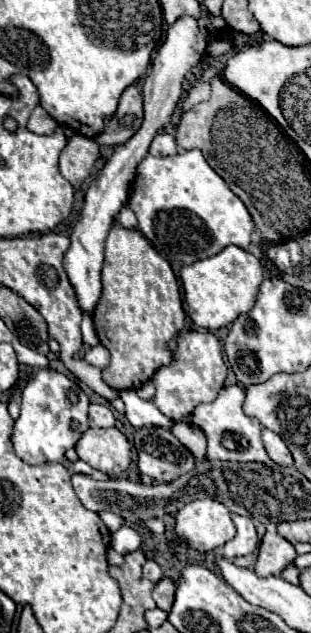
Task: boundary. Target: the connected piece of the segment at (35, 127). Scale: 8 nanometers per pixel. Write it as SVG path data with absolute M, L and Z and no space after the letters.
M36 105L36 109L32 111L26 127L32 133L38 133L38 135L52 135L58 129L58 123L44 111L42 105Z

